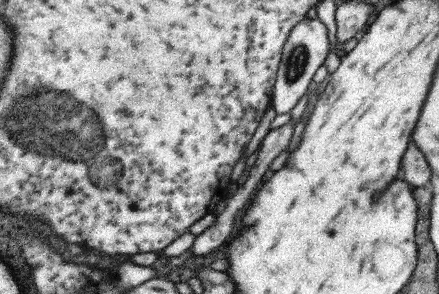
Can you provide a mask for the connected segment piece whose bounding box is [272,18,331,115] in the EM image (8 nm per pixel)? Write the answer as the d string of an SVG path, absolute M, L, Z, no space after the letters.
M305 18L291 30L287 44L283 47L283 60L279 65L278 79L275 83L275 99L272 102L278 114L289 115L289 112L307 94L311 77L315 70L323 64L329 50L331 50L329 45L327 29L317 18L313 18L313 20Z

